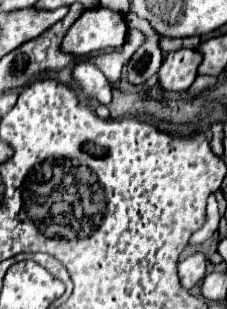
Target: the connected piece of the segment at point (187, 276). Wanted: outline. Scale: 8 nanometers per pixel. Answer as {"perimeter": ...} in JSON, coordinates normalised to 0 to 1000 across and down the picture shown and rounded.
{"perimeter":[[[859,819],[789,851],[789,903],[815,935],[859,929],[912,883],[912,832],[894,819]]]}

